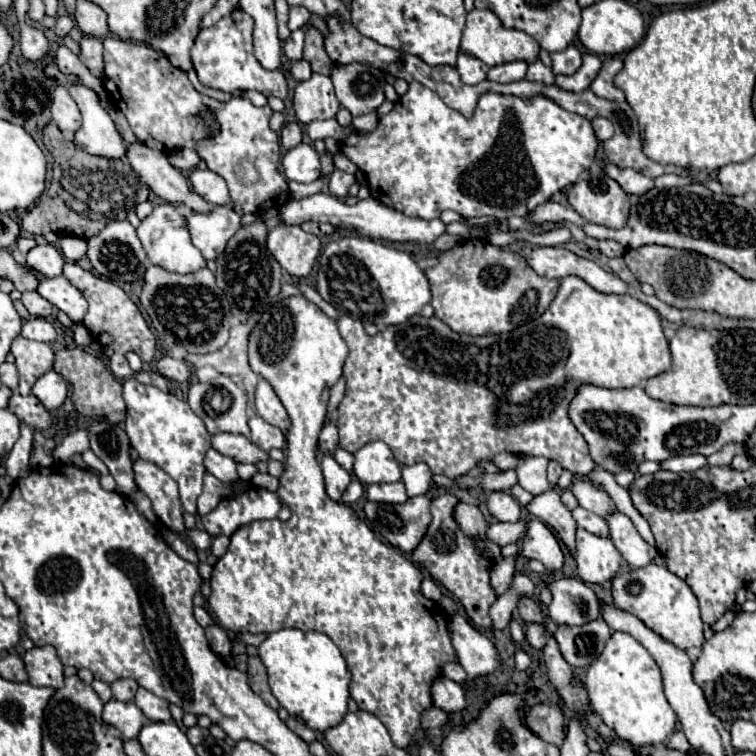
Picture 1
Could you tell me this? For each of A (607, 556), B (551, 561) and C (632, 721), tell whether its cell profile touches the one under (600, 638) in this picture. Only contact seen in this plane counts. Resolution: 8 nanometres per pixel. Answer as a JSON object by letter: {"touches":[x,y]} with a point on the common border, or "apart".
{"A":"apart","B":"apart","C":{"touches":[600,653]}}

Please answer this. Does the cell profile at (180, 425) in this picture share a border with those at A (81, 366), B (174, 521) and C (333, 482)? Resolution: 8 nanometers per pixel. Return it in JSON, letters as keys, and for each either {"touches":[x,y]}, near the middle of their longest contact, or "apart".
{"A":{"touches":[124,402]},"B":{"touches":[167,475]},"C":"apart"}

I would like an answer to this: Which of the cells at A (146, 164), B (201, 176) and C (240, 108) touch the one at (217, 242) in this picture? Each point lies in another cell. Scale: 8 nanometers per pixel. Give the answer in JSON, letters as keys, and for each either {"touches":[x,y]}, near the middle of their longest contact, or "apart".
{"A":{"touches":[202,211]},"B":{"touches":[221,205]},"C":{"touches":[235,210]}}

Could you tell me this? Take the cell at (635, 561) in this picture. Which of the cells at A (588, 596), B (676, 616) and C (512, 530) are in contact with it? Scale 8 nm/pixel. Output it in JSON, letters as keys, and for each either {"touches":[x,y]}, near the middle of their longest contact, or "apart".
{"A":"apart","B":{"touches":[640,567]},"C":"apart"}

